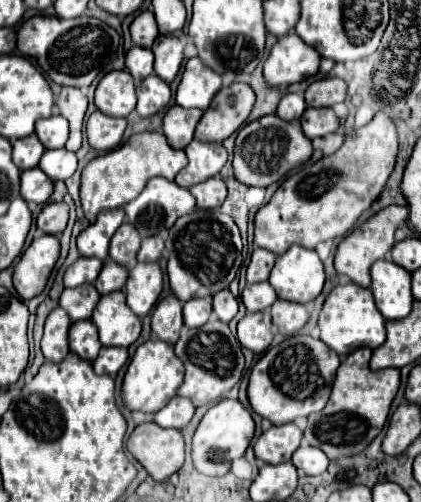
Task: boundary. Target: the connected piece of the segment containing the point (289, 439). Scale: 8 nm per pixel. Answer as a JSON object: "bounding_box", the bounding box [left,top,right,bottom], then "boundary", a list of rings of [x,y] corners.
{"bounding_box":[254,423,302,463],"boundary":[[[294,423],[272,425],[254,443],[254,453],[256,459],[264,463],[284,463],[290,461],[300,441],[302,441],[302,431]]]}

